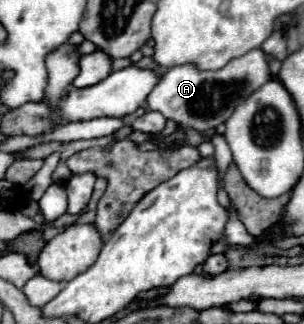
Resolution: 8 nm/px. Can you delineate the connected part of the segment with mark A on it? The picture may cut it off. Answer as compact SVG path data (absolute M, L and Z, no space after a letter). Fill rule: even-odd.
M253 48L239 58L231 58L221 70L215 72L199 70L195 64L173 66L149 94L147 108L159 110L165 118L171 118L181 126L193 126L195 130L205 132L225 122L229 114L233 114L235 106L253 94L253 90L261 88L269 78L269 64L261 48Z

